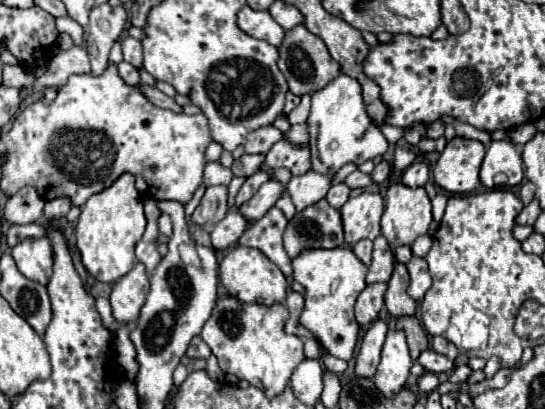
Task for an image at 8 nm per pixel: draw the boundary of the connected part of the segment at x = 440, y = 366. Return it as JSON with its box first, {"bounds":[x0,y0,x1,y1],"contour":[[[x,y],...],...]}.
{"bounds":[419,350,455,372],"contour":[[[425,350],[421,356],[419,356],[419,364],[427,370],[427,372],[451,372],[455,368],[453,362],[449,362],[449,358],[445,358],[443,354],[437,354],[433,350]]]}

